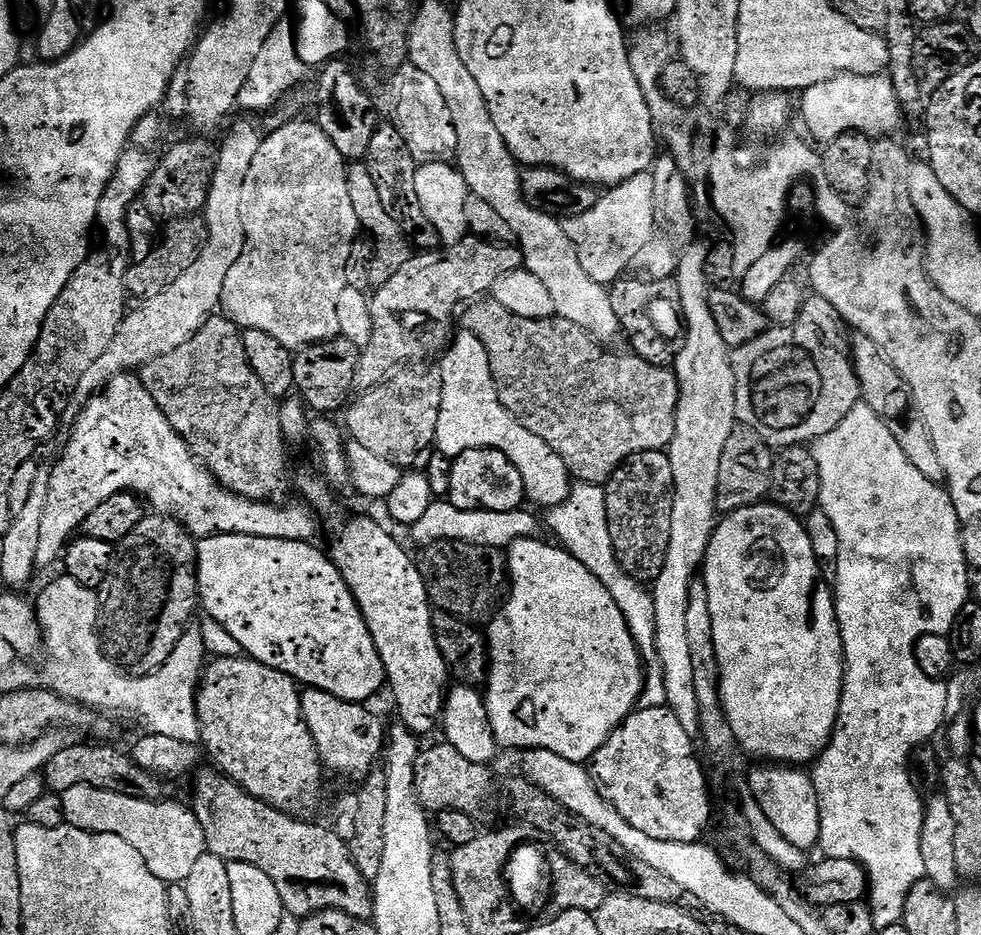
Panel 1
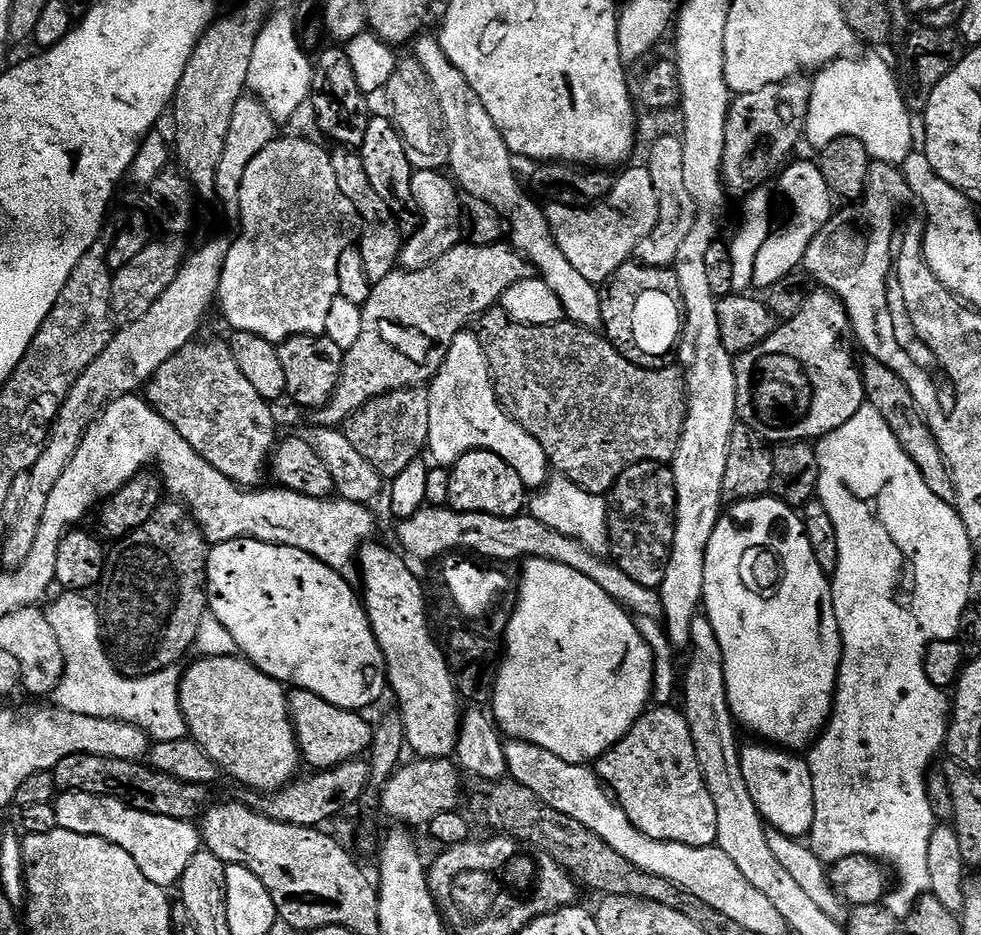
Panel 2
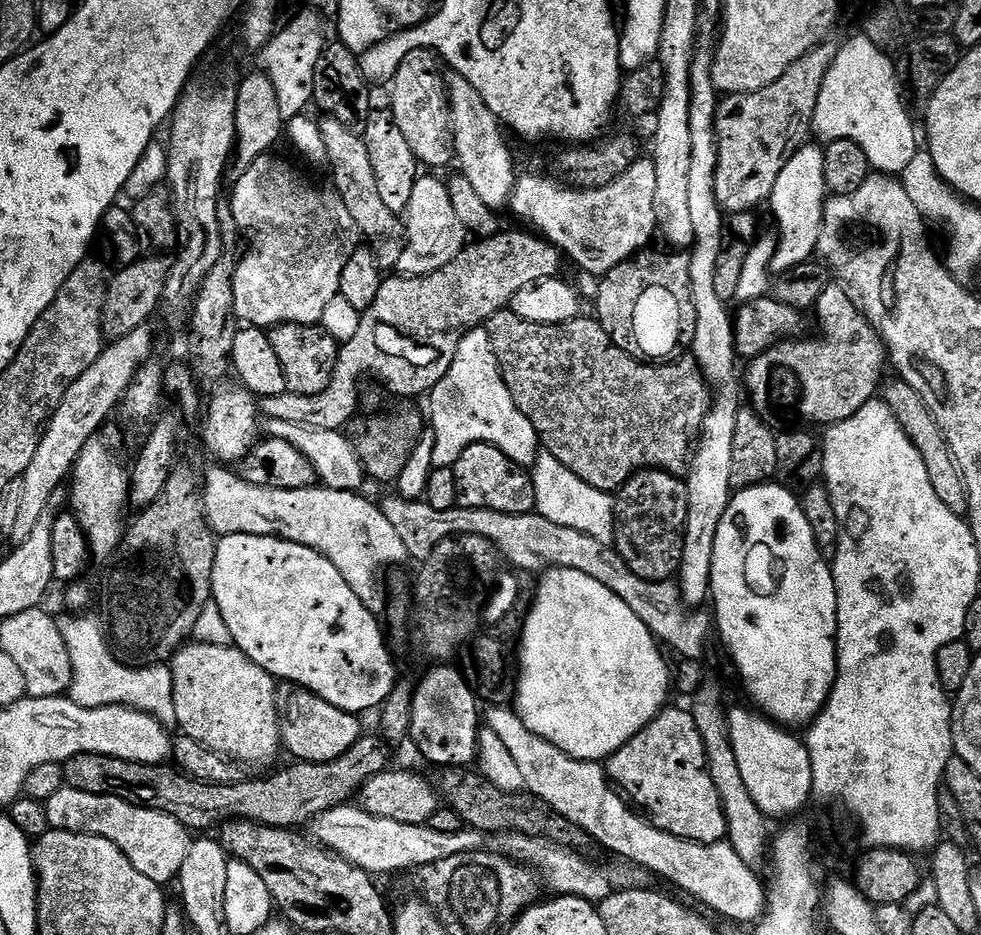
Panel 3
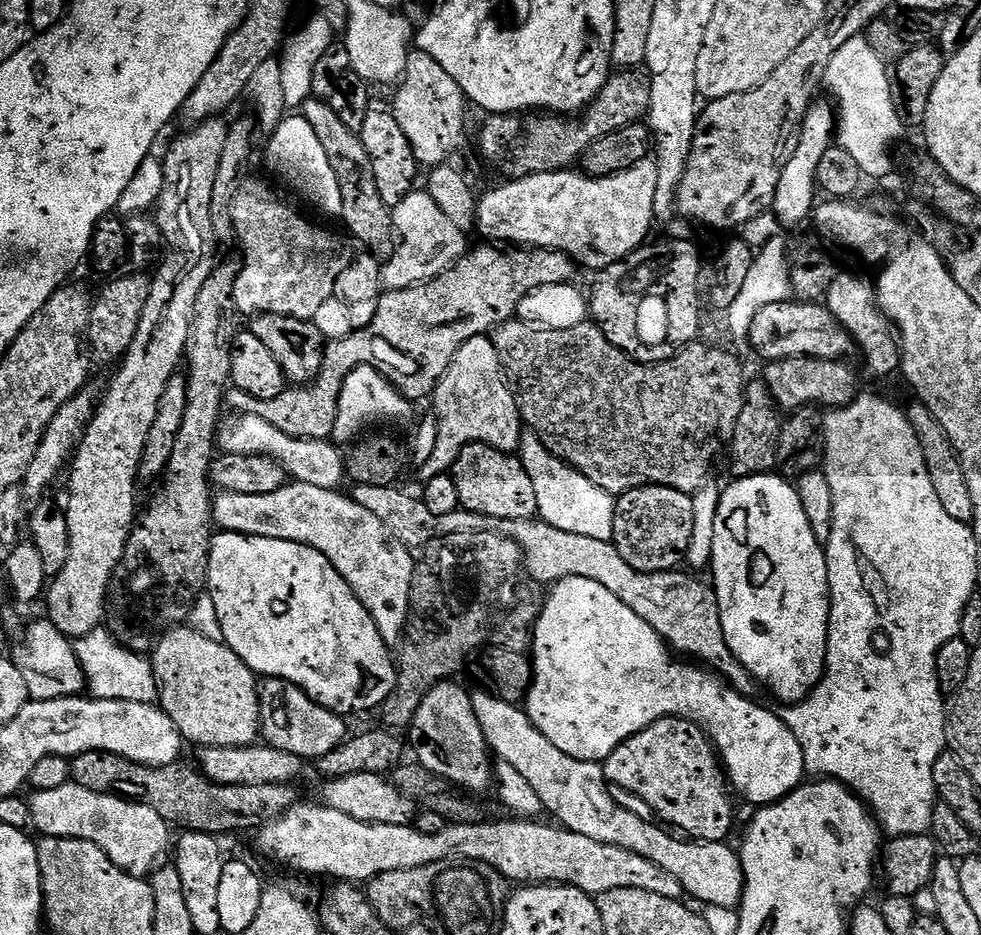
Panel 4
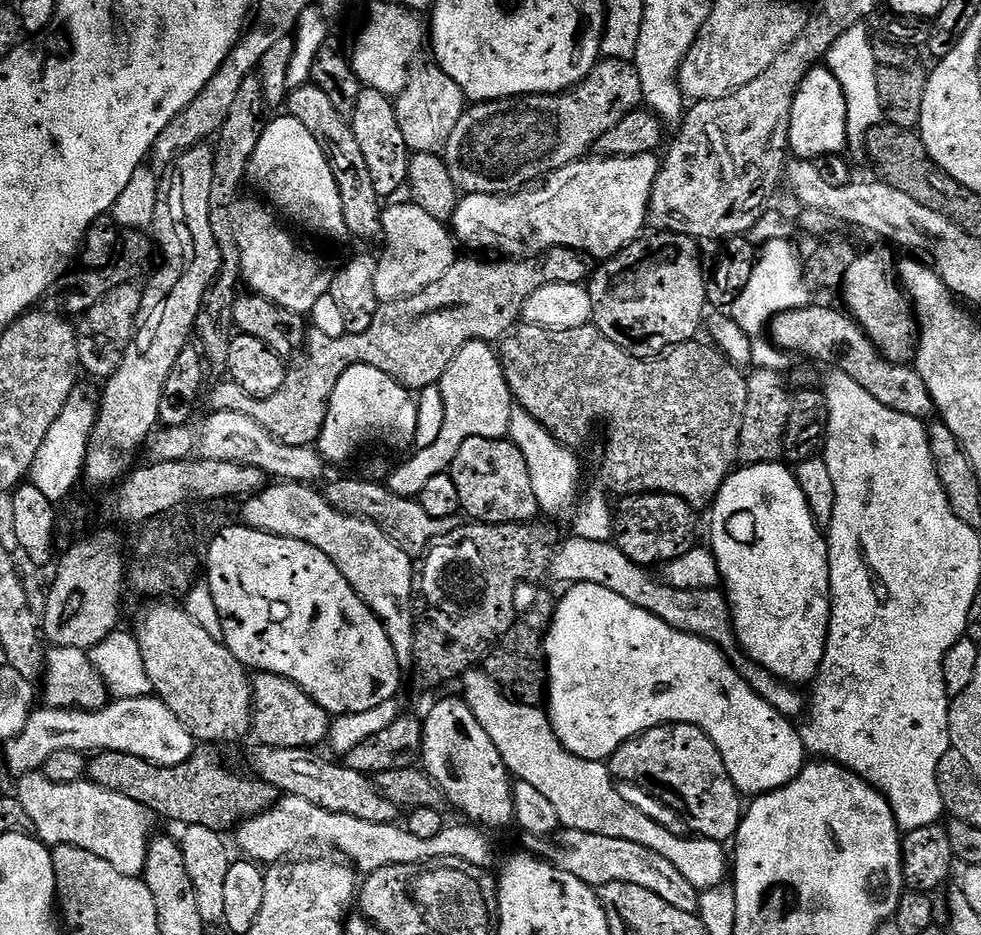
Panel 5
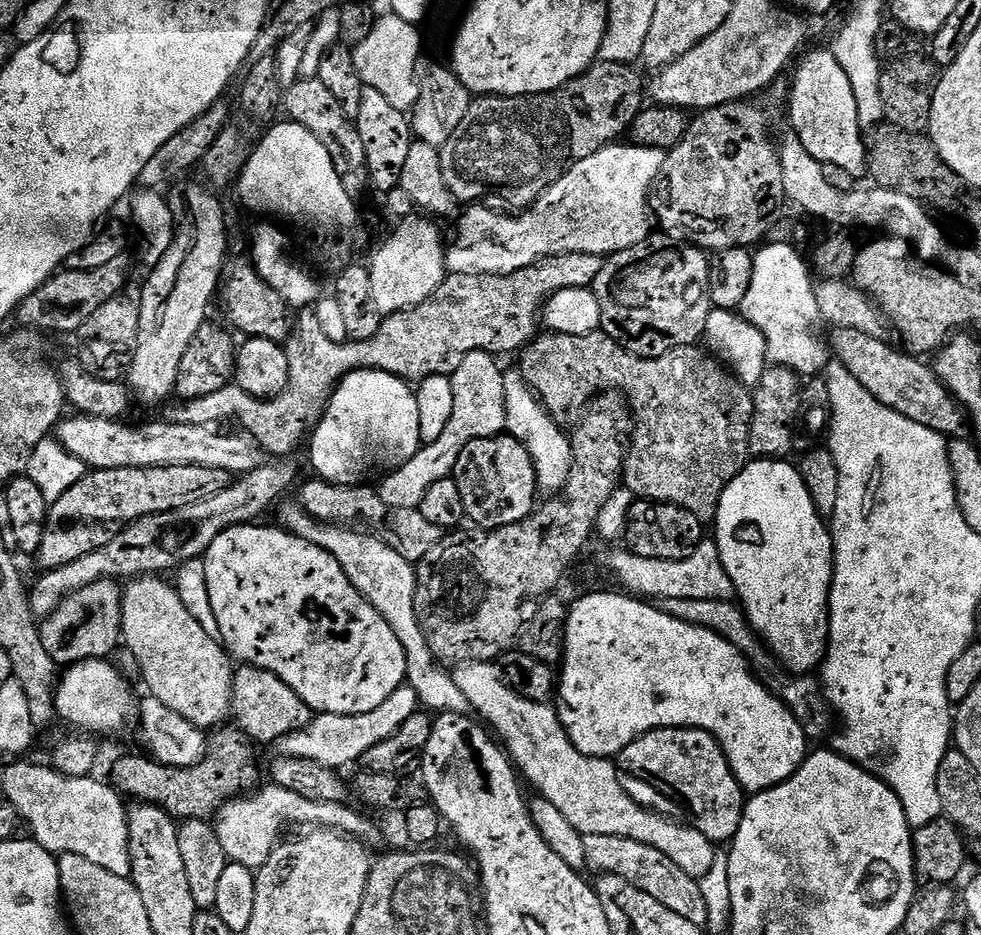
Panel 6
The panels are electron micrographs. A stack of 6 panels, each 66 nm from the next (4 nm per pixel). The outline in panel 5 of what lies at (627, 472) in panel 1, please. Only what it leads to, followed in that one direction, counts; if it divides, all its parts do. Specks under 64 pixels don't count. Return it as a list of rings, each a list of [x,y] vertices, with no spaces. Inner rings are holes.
[[[642,492],[635,496],[625,496],[614,508],[612,534],[614,543],[635,564],[663,566],[672,560],[682,558],[697,543],[697,509],[680,496],[665,492]]]

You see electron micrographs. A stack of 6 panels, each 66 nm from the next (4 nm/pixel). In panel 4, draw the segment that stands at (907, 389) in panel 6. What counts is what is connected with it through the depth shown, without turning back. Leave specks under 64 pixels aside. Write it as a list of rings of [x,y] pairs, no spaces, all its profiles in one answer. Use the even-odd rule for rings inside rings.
[[[789,298],[774,302],[758,312],[750,326],[748,338],[759,359],[764,362],[789,360],[799,356],[813,356],[815,360],[847,361],[848,355],[857,351],[858,345],[852,335],[830,314],[823,303],[804,304],[801,300]]]

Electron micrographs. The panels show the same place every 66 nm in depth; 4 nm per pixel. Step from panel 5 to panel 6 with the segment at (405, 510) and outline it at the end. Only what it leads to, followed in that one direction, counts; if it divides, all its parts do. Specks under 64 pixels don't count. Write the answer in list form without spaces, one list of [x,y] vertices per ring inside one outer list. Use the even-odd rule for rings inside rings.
[[[311,478],[304,485],[301,483],[299,503],[303,504],[316,519],[323,524],[338,524],[341,526],[372,526],[368,524],[380,524],[388,516],[388,532],[390,543],[393,548],[398,550],[398,554],[402,554],[402,558],[413,562],[419,562],[422,558],[426,558],[426,554],[430,554],[430,550],[434,550],[434,546],[438,546],[444,539],[445,529],[434,526],[434,522],[430,522],[427,518],[422,518],[419,508],[393,508],[390,509],[384,504],[380,497],[379,491],[375,487],[367,488],[367,483],[359,484],[332,484],[328,480],[319,478]]]

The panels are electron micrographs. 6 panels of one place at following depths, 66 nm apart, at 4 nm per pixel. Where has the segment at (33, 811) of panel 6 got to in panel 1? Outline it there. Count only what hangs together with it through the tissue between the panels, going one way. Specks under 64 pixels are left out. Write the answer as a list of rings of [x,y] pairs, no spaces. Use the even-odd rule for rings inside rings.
[[[74,786],[62,793],[62,806],[66,806],[66,821],[73,828],[102,834],[118,834],[130,842],[142,858],[165,884],[184,884],[190,878],[198,860],[206,855],[204,831],[191,807],[168,804],[158,800],[126,798],[122,794],[110,794],[106,790],[94,790],[90,786]]]

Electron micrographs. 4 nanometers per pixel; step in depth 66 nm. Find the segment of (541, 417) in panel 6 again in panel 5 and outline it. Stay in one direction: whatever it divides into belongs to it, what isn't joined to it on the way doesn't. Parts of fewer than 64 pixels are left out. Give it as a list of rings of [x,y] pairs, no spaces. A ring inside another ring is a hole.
[[[525,410],[513,411],[508,431],[512,443],[518,446],[518,450],[522,450],[522,458],[526,458],[526,466],[530,470],[530,486],[534,486],[541,513],[546,517],[560,516],[563,512],[570,511],[580,496],[580,464],[576,461],[577,453],[555,440]]]

